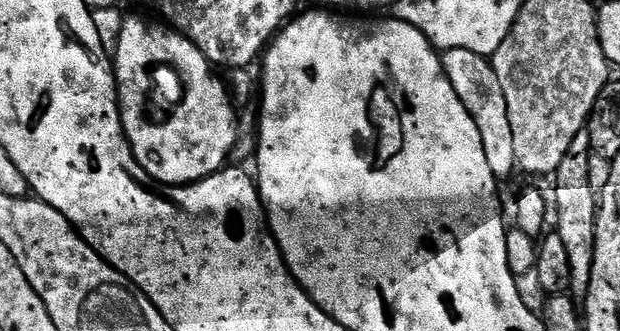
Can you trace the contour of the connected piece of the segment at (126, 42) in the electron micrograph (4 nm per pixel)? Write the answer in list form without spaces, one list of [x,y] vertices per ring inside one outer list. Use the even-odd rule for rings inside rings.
[[[127,17],[122,24],[118,46],[112,52],[122,127],[126,138],[130,141],[135,160],[140,164],[140,168],[144,168],[144,172],[150,179],[166,188],[189,186],[191,182],[202,182],[208,176],[217,174],[227,165],[226,157],[233,152],[234,145],[238,142],[239,111],[232,101],[227,83],[223,79],[221,82],[214,75],[215,67],[204,56],[204,52],[200,52],[200,48],[196,48],[196,44],[192,44],[192,40],[188,40],[169,25],[154,22],[145,22],[142,18]],[[153,66],[171,66],[182,77],[182,86],[186,89],[181,95],[185,106],[178,110],[177,117],[168,126],[158,126],[157,128],[152,128],[142,115],[142,103],[151,93],[150,69]]]

